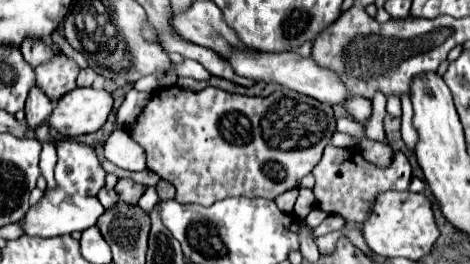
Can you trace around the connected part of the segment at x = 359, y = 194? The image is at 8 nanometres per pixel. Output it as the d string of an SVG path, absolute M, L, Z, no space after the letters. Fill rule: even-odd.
M326 146L322 160L316 164L312 170L316 176L316 186L314 186L314 196L318 200L318 206L324 212L338 214L346 220L354 222L366 222L368 214L372 212L372 202L380 192L386 190L406 190L410 186L410 176L412 168L408 158L402 152L394 154L394 160L388 168L378 168L362 158L358 150L342 150L336 146Z

